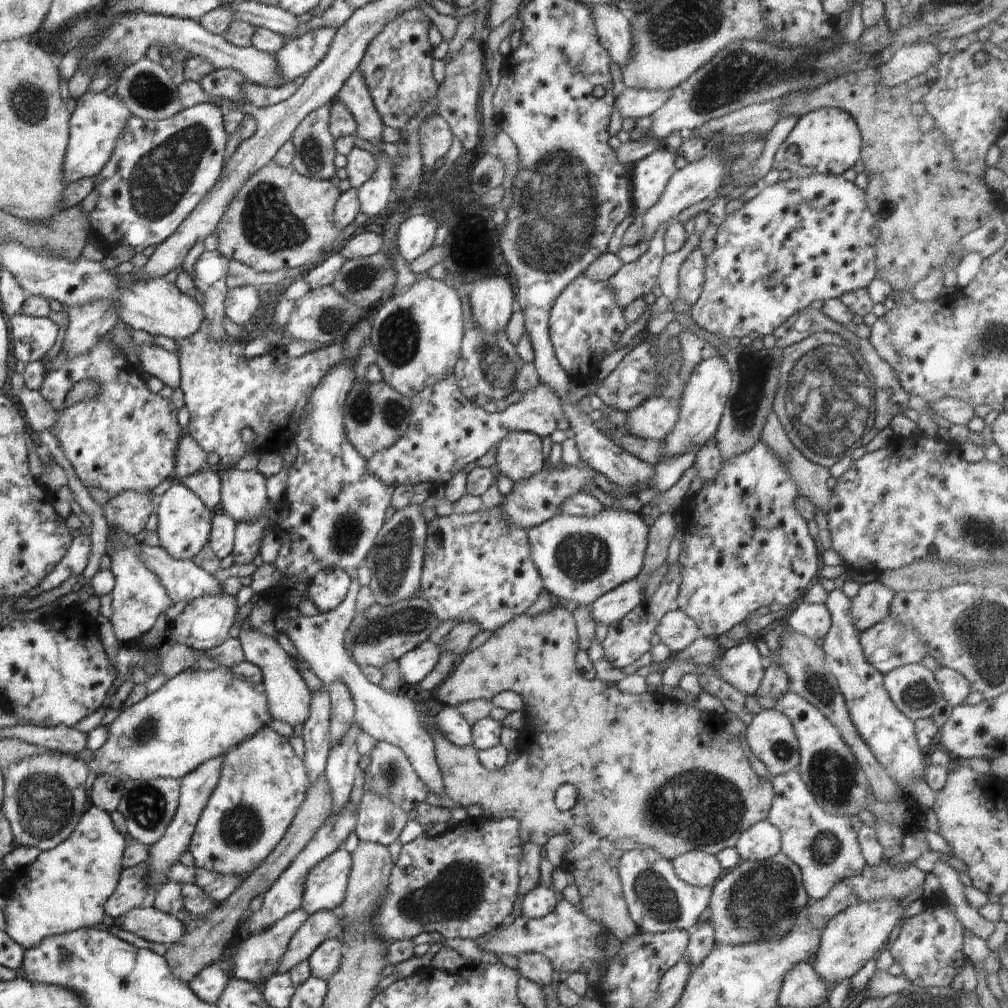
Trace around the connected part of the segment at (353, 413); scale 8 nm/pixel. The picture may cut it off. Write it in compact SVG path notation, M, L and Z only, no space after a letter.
M357 380L353 383L352 390L348 392L348 398L344 404L344 426L348 442L366 461L380 450L386 450L406 434L408 418L412 412L412 400L400 395L388 384L378 382L372 384Z

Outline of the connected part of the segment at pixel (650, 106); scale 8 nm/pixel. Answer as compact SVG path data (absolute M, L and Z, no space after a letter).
M627 87L615 99L614 110L622 118L644 118L651 116L664 106L664 102L672 96L674 90L643 90Z

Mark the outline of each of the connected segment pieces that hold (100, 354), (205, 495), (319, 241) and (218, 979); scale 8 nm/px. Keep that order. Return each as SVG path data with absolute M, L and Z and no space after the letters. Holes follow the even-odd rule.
M106 335L94 348L90 353L82 355L82 356L68 356L66 352L60 352L56 359L54 360L52 366L50 366L50 370L46 372L44 382L42 387L40 388L40 393L42 397L52 406L52 408L58 412L58 420L56 420L56 424L52 426L53 435L56 437L58 442L60 442L60 448L65 456L65 458L70 462L74 472L78 478L82 481L82 485L84 487L92 488L100 488L100 490L105 490L110 497L117 496L118 494L124 493L126 490L132 490L132 492L148 492L154 490L156 486L164 482L164 480L175 480L175 463L176 463L176 448L178 447L178 442L181 440L180 432L181 427L178 423L177 412L178 410L175 408L172 400L168 398L162 398L160 394L153 394L150 392L147 382L144 382L142 378L140 378L141 374L138 374L138 370L129 363L129 360L126 358L125 354L122 354L114 344L112 344L112 340L110 340L110 336ZM86 378L94 378L100 382L100 392L94 396L94 398L90 398L90 400L82 400L78 404L68 404L67 403L67 395L70 391L70 388L76 384L77 381Z
M216 468L196 472L179 481L183 486L192 490L208 510L213 511L221 503L221 481Z
M271 161L258 172L254 172L250 179L238 190L236 196L213 234L218 238L218 250L228 260L240 263L258 270L258 272L274 272L282 268L304 268L312 260L320 258L322 254L337 253L342 246L341 230L334 228L332 214L341 190L331 180L316 180L308 178L294 169L294 166L280 166Z
M217 963L200 970L190 980L190 989L207 1004L216 1004L218 998L222 996L230 976L227 975Z

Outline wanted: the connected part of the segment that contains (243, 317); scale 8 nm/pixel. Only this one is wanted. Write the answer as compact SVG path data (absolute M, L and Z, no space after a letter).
M255 286L234 288L224 300L225 316L234 324L243 326L258 311L258 296Z

